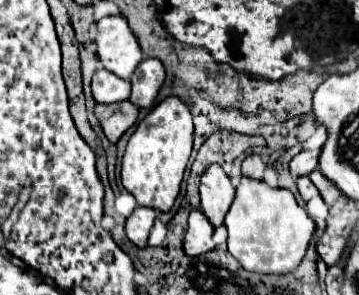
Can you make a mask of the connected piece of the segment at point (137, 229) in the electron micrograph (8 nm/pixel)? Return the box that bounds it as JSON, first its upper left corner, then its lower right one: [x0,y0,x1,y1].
[125,207,155,247]

